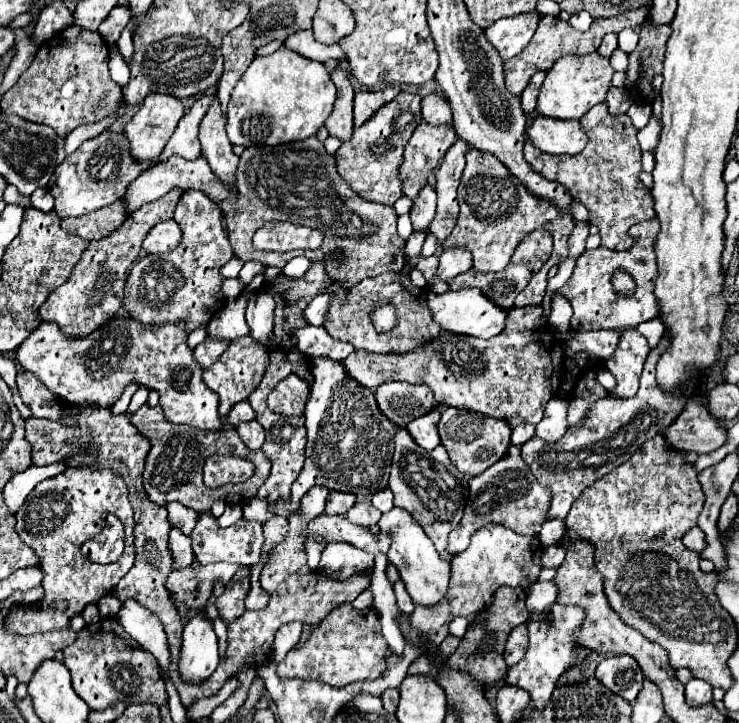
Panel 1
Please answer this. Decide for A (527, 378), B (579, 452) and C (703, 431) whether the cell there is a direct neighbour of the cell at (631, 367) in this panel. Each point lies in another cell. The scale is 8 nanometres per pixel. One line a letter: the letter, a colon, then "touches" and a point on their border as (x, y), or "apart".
A: apart
B: touches (638, 382)
C: apart

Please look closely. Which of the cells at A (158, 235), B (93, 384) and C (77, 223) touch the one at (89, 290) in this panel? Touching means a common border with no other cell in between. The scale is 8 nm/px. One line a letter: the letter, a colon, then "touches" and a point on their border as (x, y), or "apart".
A: touches (151, 228)
B: touches (77, 336)
C: touches (111, 232)

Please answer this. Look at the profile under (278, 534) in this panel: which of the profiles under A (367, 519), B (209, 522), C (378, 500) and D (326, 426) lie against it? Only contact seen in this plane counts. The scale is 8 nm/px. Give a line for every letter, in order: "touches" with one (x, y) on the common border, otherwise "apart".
A: apart
B: touches (263, 541)
C: apart
D: touches (275, 516)

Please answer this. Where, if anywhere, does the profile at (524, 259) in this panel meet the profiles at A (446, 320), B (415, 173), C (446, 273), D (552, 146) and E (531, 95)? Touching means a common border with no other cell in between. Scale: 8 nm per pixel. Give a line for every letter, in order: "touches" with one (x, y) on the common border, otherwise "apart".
A: touches (483, 294)
B: apart
C: touches (459, 274)
D: apart
E: apart

